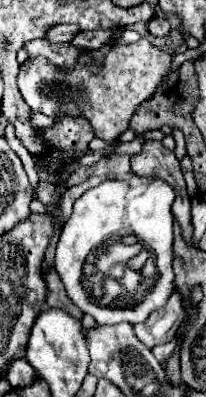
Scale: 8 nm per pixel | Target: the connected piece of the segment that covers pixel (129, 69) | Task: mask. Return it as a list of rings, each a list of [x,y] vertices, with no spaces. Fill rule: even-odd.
[[[140,39],[134,45],[116,45],[104,55],[104,65],[96,67],[92,59],[82,53],[82,67],[74,71],[60,71],[52,67],[44,57],[36,57],[20,65],[18,87],[24,101],[32,111],[44,115],[56,115],[56,111],[66,111],[68,115],[84,115],[90,119],[96,137],[106,141],[116,141],[126,129],[134,109],[148,97],[154,95],[156,87],[164,81],[172,67],[172,57]]]

